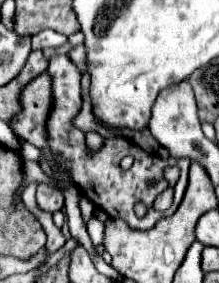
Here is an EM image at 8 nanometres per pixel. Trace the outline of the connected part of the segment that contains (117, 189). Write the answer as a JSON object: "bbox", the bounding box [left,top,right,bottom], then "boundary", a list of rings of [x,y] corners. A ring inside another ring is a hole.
{"bbox":[47,56,189,230],"boundary":[[[53,56],[49,60],[49,68],[47,72],[53,78],[53,90],[55,90],[55,110],[51,110],[51,118],[47,122],[47,130],[49,130],[49,138],[51,138],[51,150],[59,154],[59,162],[61,166],[69,168],[71,178],[77,182],[77,186],[83,190],[83,194],[97,206],[101,208],[109,218],[117,216],[123,218],[131,228],[137,230],[149,230],[157,224],[157,220],[161,218],[169,218],[179,202],[183,200],[185,188],[187,188],[187,170],[189,170],[189,160],[187,158],[153,158],[151,154],[147,156],[137,144],[133,144],[127,138],[107,138],[99,152],[89,154],[89,148],[85,144],[85,134],[83,130],[79,130],[73,120],[77,118],[79,110],[81,110],[81,72],[79,68],[69,60],[69,56]],[[131,154],[135,158],[131,170],[123,170],[119,166],[121,158]],[[165,166],[179,166],[181,168],[181,178],[177,180],[177,184],[173,186],[173,206],[167,212],[155,212],[153,210],[153,200],[157,194],[161,194],[167,188],[167,182],[163,178],[163,168]],[[135,202],[143,202],[147,206],[147,214],[143,218],[139,218],[133,210]]]}

